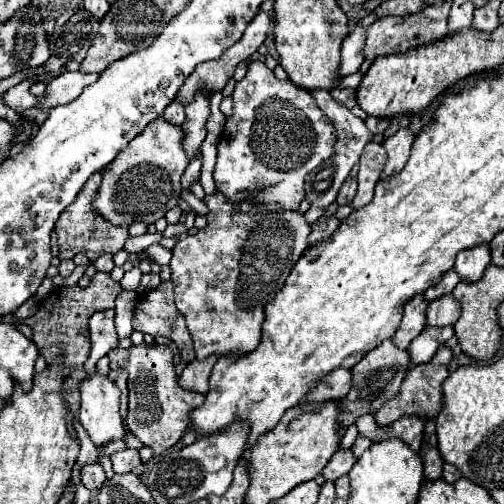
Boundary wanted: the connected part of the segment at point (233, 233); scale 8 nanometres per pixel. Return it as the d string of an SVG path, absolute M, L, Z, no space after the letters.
M221 192L207 196L205 204L209 206L207 214L207 228L199 230L195 236L187 233L182 223L169 224L163 232L164 237L176 237L177 246L173 248L171 258L171 282L175 286L175 304L179 312L187 320L187 328L191 332L193 348L197 360L205 360L211 354L215 356L229 356L237 354L243 356L257 348L261 340L261 324L263 324L263 310L265 304L273 300L273 296L285 284L291 268L299 260L299 256L307 248L307 236L311 226L305 222L303 214L293 212L279 212L271 214L263 206L251 206L249 202L241 202L239 208L231 206Z

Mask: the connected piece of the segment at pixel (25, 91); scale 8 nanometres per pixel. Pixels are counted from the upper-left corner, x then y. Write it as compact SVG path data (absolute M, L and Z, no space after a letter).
M23 80L21 84L9 88L9 90L3 94L3 104L9 106L9 108L13 108L13 110L19 112L19 114L21 114L23 110L35 106L35 104L37 104L37 96L33 96L33 94L29 92L29 86L31 86L31 84L33 84L33 82Z

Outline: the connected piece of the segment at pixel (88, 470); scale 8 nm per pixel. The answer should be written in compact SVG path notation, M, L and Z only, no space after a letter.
M89 464L81 470L81 482L85 484L87 490L99 490L105 482L105 470L101 464Z

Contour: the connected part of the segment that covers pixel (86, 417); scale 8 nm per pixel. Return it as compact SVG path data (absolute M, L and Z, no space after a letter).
M95 372L81 384L79 422L95 446L123 440L127 426L119 414L119 388L107 376Z

